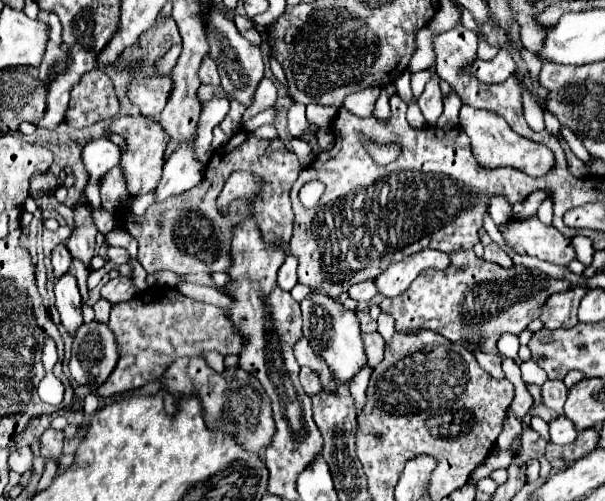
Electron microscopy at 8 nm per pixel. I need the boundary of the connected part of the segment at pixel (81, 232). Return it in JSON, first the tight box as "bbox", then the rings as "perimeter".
{"bbox":[67,206,97,274],"perimeter":[[[79,206],[75,210],[75,230],[67,240],[67,250],[73,260],[79,260],[87,266],[89,274],[93,272],[89,266],[95,256],[95,236],[97,236],[97,228],[91,222],[91,208]]]}

